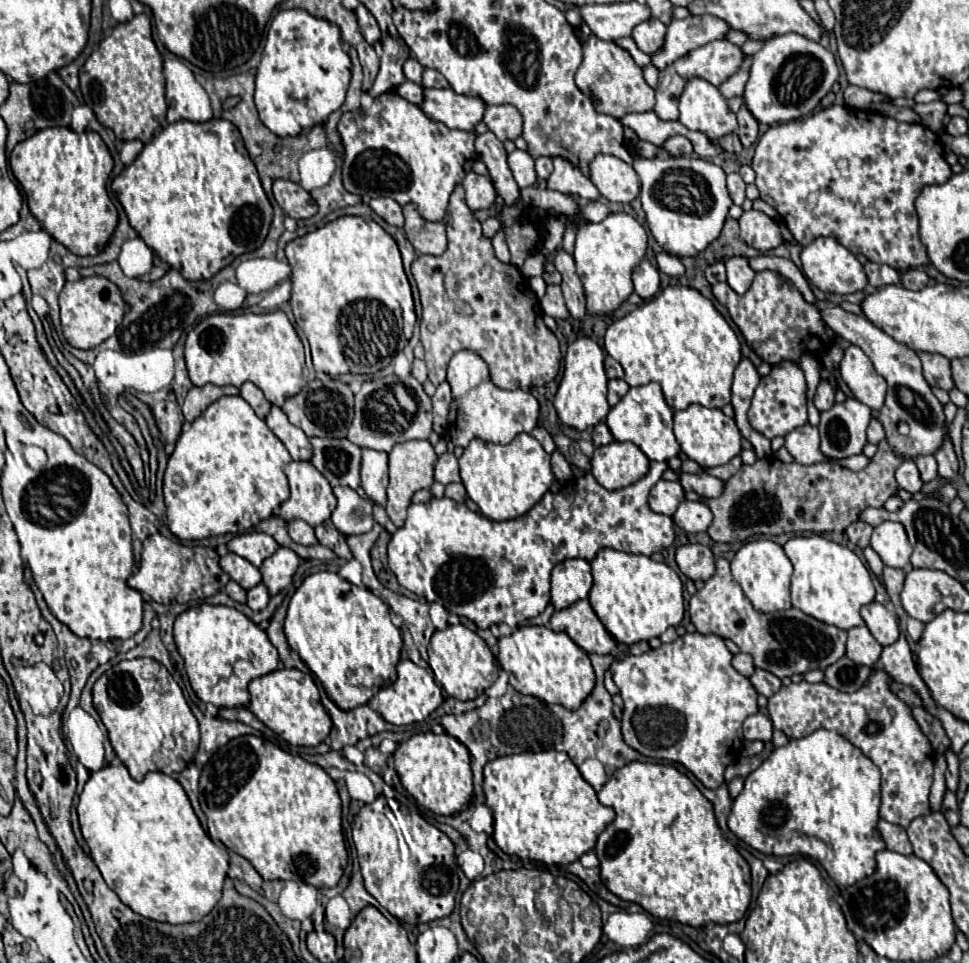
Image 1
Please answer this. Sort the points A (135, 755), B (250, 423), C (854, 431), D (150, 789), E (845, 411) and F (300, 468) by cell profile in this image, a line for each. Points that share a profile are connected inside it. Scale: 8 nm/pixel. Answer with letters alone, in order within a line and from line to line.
A
B
C E
D
F

